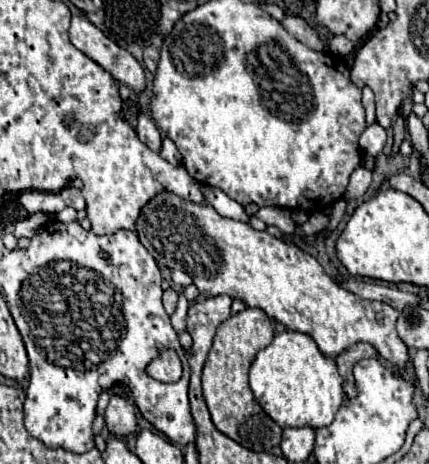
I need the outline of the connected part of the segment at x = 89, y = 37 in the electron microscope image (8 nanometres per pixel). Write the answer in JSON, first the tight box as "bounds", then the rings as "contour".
{"bounds":[69,16,145,92],"contour":[[[83,16],[71,18],[69,38],[75,48],[79,48],[85,56],[101,64],[105,70],[117,78],[117,82],[129,86],[135,92],[145,88],[145,74],[139,62],[123,48],[119,48],[113,40],[109,40],[97,26],[93,26]]]}

